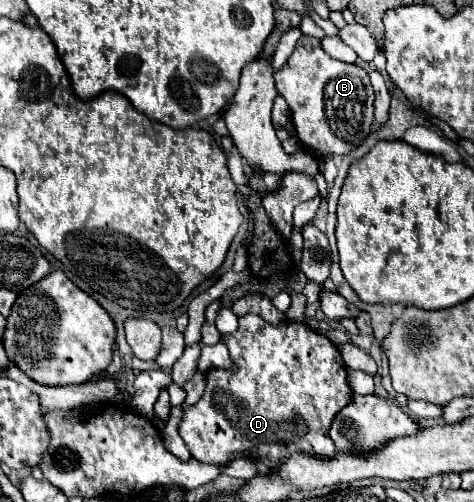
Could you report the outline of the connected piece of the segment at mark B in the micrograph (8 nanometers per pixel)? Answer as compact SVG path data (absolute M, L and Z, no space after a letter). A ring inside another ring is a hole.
M302 35L286 65L274 75L278 95L286 99L296 135L304 149L320 157L346 155L368 135L374 121L374 91L368 73L358 65L332 59L320 47L320 39Z

